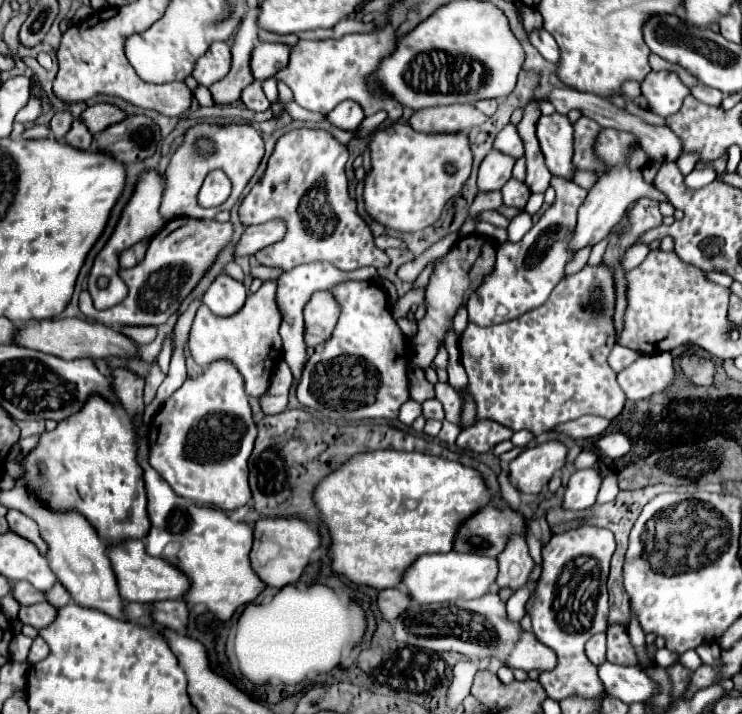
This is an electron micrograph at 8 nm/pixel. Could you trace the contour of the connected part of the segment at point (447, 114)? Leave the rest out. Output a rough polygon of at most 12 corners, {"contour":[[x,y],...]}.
{"contour":[[472,104],[422,108],[418,132],[468,132],[486,116]]}

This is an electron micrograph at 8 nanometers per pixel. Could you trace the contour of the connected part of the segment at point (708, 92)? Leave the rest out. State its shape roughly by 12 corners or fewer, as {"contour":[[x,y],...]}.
{"contour":[[704,84],[690,88],[694,98],[710,106],[720,106],[724,94]]}

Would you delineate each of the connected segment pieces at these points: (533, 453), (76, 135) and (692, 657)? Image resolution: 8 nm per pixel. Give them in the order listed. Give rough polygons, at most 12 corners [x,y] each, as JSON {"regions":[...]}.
{"regions":[[[560,442],[528,448],[508,466],[522,494],[538,494],[566,462]],[[80,120],[66,134],[68,146],[88,150],[92,134]],[[686,650],[678,662],[696,670],[702,664],[696,650]]]}

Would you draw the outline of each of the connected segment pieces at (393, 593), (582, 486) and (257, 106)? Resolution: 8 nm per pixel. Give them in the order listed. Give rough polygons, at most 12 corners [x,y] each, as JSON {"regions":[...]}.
{"regions":[[[398,588],[378,592],[382,618],[394,620],[408,608],[410,598]],[[574,472],[562,494],[564,510],[594,506],[600,476]],[[262,82],[244,88],[246,108],[264,112],[270,108]]]}

